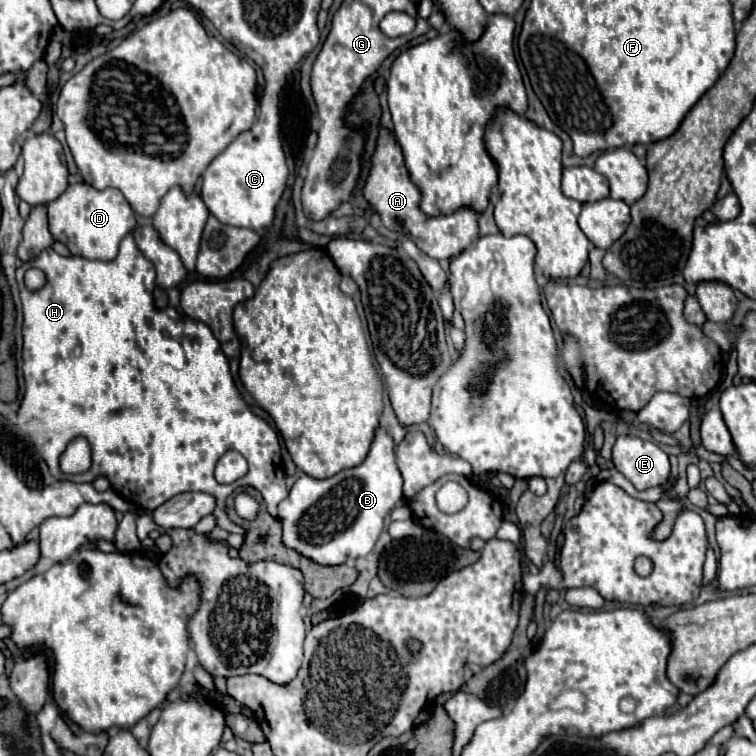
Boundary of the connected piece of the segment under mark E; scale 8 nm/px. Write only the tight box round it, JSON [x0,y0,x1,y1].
[612,436,670,490]

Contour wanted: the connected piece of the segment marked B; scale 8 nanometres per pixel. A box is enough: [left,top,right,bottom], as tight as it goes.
[278,428,402,566]

